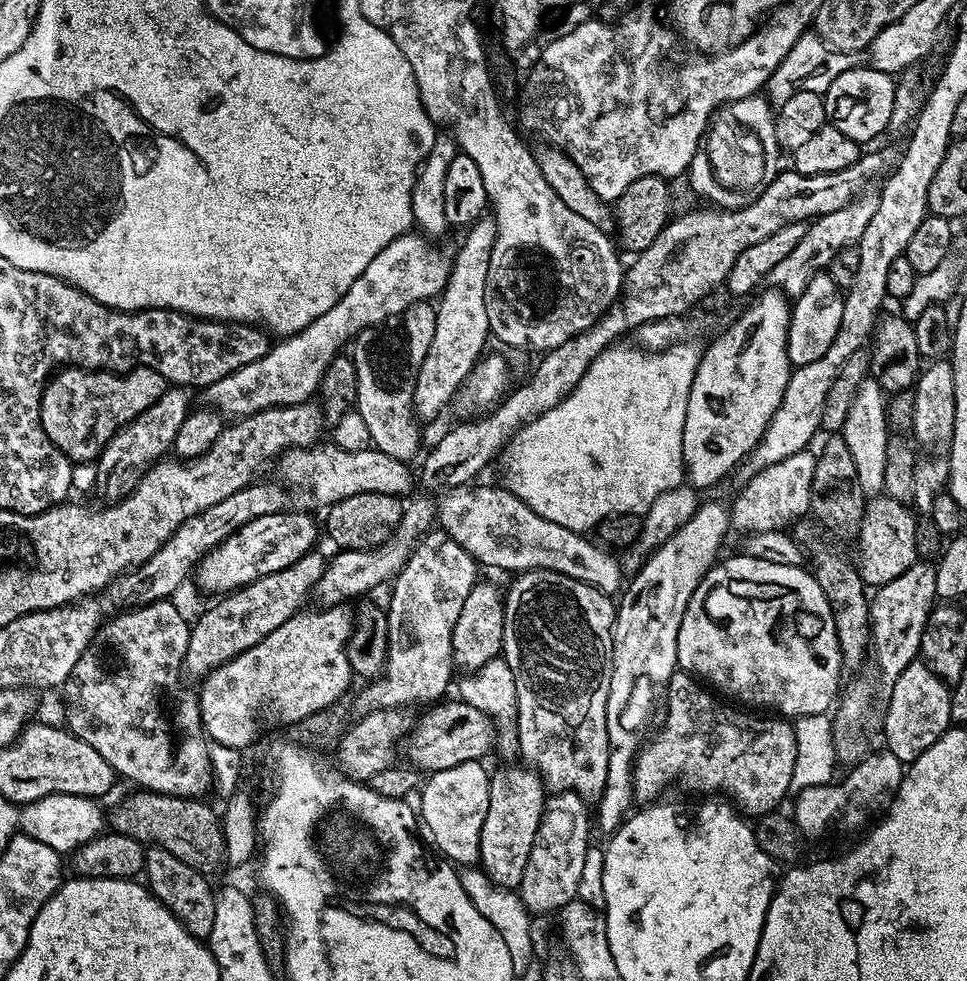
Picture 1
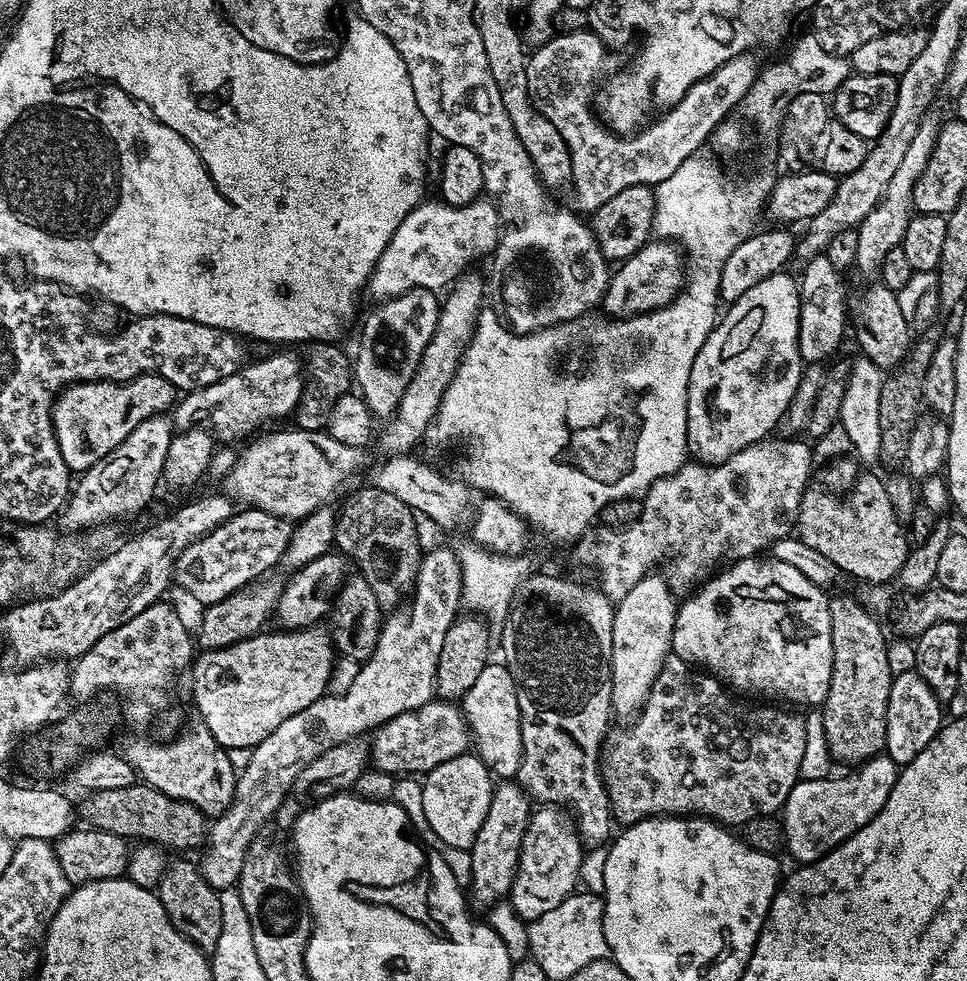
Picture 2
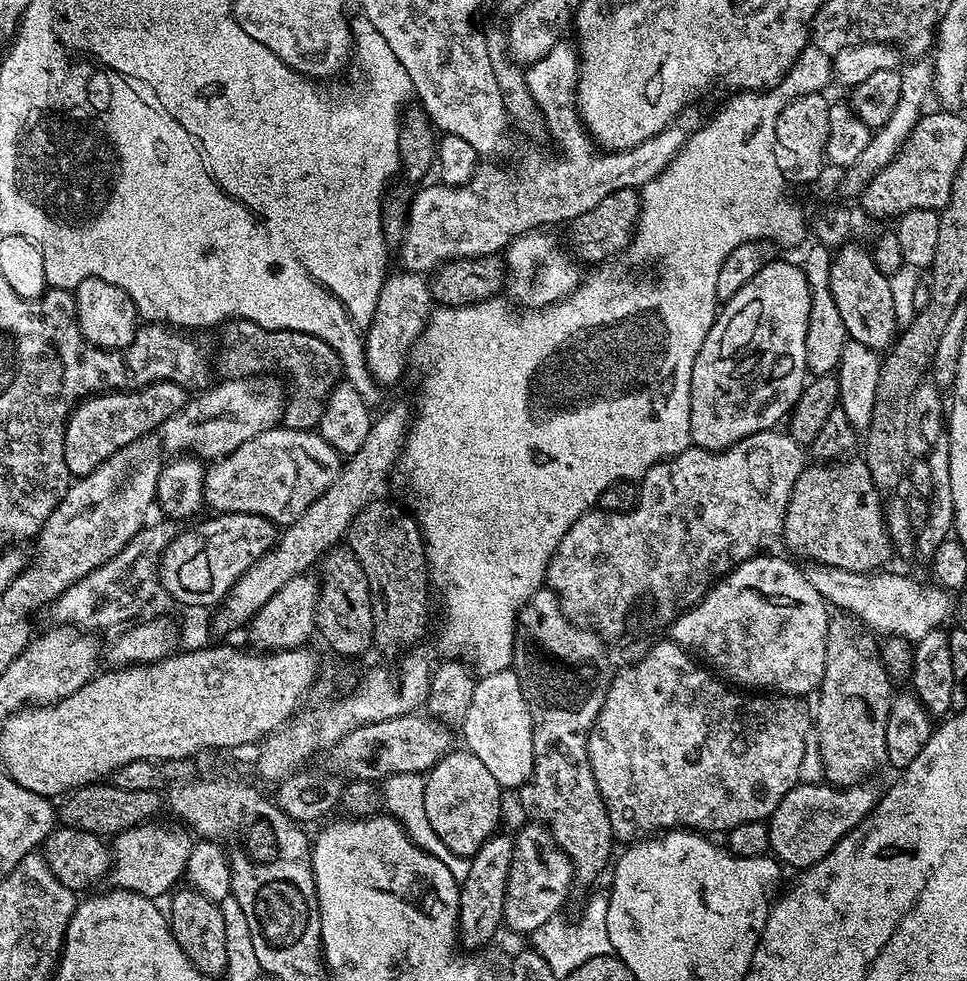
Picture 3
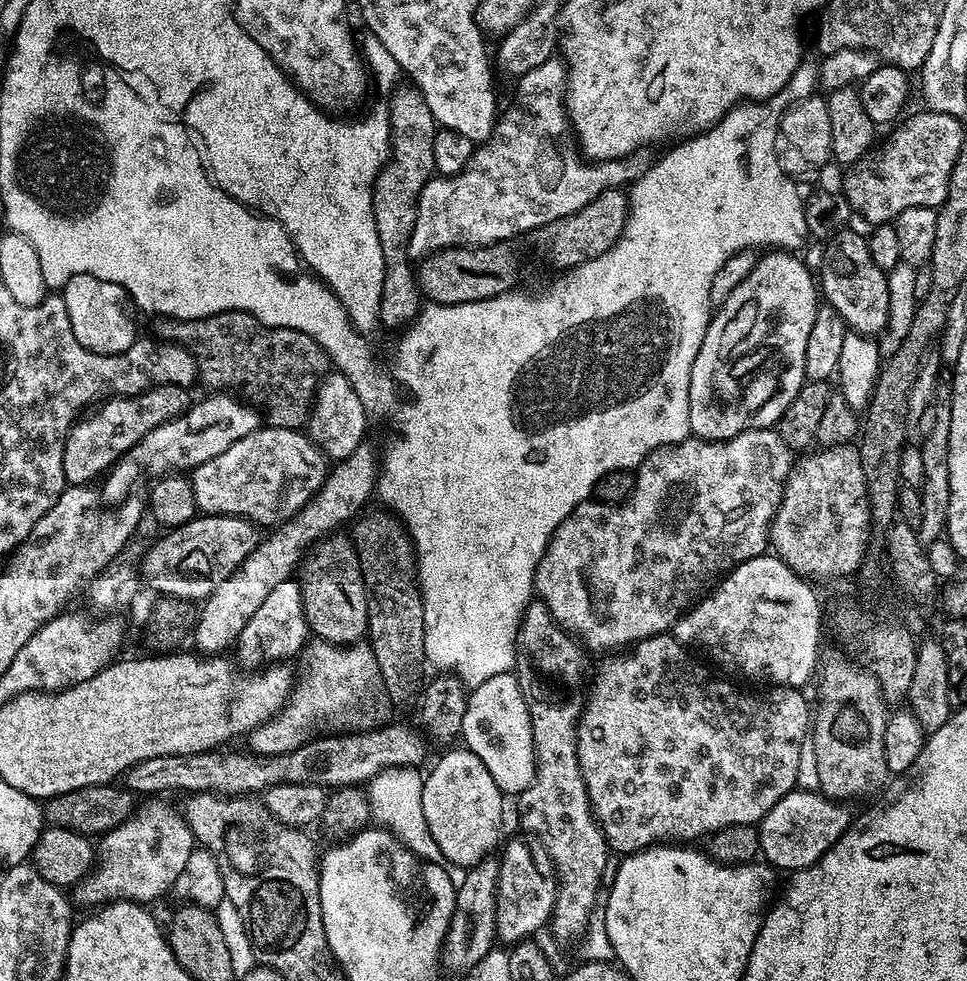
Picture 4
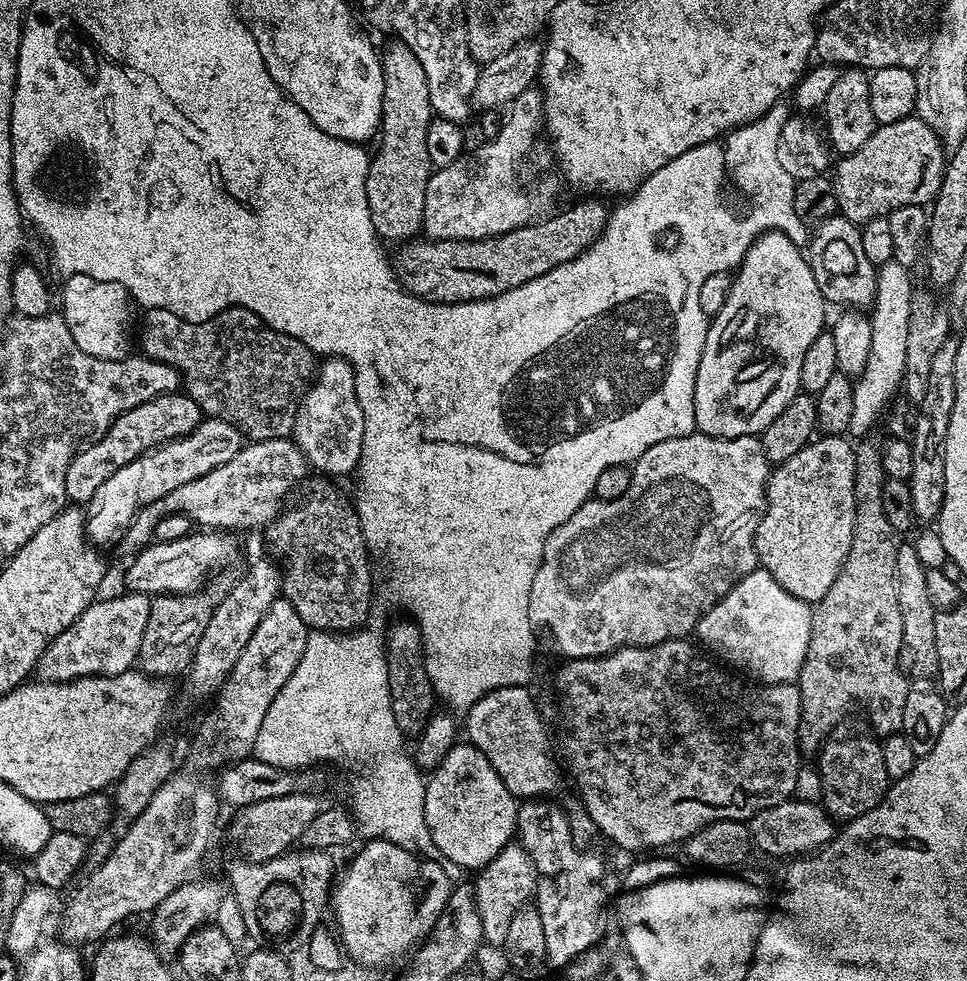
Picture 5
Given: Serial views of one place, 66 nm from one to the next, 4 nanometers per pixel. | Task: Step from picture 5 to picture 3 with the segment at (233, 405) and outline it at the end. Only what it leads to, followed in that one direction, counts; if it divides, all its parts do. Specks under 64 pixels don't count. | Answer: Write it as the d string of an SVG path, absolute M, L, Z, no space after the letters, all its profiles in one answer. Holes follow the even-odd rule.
M249 320L227 321L219 332L220 345L216 348L214 368L221 372L223 379L243 380L279 374L286 381L283 427L306 432L319 425L328 395L342 374L340 359L332 346L317 336L294 330L266 330Z

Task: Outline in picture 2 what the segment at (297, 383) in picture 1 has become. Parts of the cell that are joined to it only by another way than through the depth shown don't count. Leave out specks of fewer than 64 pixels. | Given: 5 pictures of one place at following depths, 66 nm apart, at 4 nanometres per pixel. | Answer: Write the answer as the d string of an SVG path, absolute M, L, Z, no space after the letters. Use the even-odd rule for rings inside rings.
M481 196L462 207L452 207L441 200L421 201L421 204L412 208L410 214L399 223L398 230L394 232L393 238L390 238L390 242L387 243L367 282L367 293L371 294L375 301L383 302L414 288L441 291L440 288L449 287L452 281L471 265L468 263L474 258L484 254L491 255L495 251L501 231L502 221L499 217L499 209L487 197ZM280 350L277 356L268 356L257 364L245 363L234 374L214 382L214 386L196 388L187 393L175 405L175 427L180 430L187 429L203 425L206 422L203 420L208 420L207 427L217 441L232 442L228 440L243 441L246 438L243 436L267 420L291 417L302 403L306 376L302 371L301 357L299 360L288 352L291 351Z

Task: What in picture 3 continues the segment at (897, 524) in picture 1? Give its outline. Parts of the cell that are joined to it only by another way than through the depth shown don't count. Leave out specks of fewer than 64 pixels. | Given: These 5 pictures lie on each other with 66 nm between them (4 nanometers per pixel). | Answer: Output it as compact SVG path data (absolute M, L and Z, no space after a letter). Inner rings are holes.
M862 458L845 459L843 462L816 462L805 467L803 474L794 482L792 500L784 515L782 540L788 543L791 555L809 556L812 564L834 566L851 572L875 572L883 569L894 553L891 538L885 524L885 505L882 493L874 486L874 478Z

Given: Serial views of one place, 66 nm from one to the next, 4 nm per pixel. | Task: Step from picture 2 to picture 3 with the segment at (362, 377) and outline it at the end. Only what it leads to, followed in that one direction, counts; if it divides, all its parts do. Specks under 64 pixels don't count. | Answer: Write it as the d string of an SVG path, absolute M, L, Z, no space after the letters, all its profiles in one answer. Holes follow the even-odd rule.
M397 270L384 281L382 290L378 294L376 309L372 315L372 324L368 327L364 337L364 362L368 365L368 372L377 385L396 384L404 372L404 366L410 362L410 353L413 351L416 340L424 329L428 327L428 320L434 311L434 301L429 281L423 275L405 270Z

